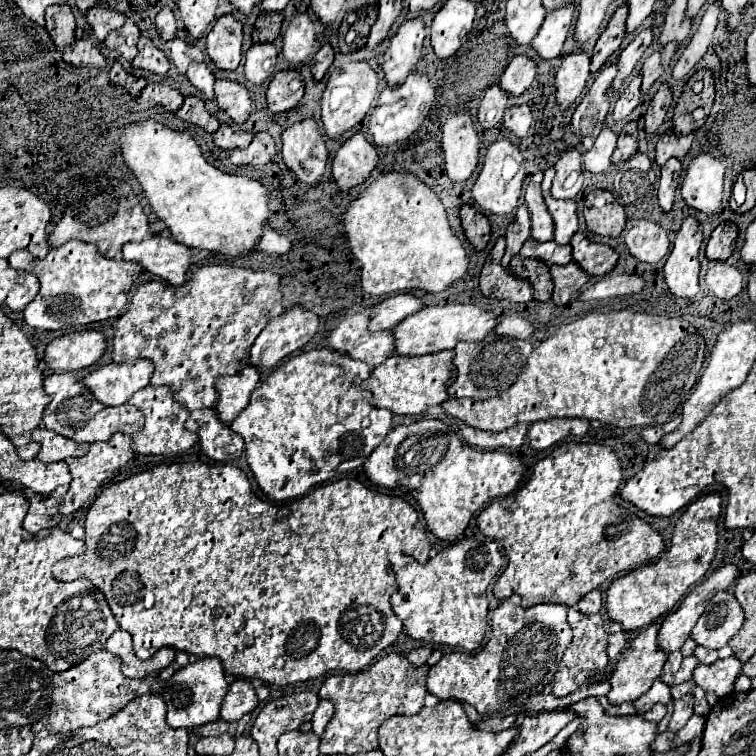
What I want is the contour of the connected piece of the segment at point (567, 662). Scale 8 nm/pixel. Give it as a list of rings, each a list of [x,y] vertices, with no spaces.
[[[570,607],[568,609],[568,623],[574,631],[574,639],[568,647],[568,651],[564,653],[564,659],[558,667],[558,673],[556,673],[556,681],[552,681],[554,685],[554,695],[556,697],[566,697],[570,693],[574,693],[578,687],[582,685],[588,685],[588,681],[594,681],[600,671],[604,671],[604,667],[608,665],[608,655],[606,655],[606,639],[608,639],[608,633],[604,629],[604,619],[602,615],[586,615],[586,613],[580,613],[578,609]]]

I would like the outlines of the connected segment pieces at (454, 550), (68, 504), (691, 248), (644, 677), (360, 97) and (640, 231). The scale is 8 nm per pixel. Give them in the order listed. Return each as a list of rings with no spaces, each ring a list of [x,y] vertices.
[[[462,539],[438,551],[424,565],[400,563],[396,569],[398,591],[390,603],[402,619],[408,635],[418,641],[442,643],[464,651],[476,651],[482,645],[488,625],[486,589],[504,567],[504,557],[496,541]]]
[[[116,433],[110,441],[104,441],[104,443],[92,443],[90,445],[90,451],[84,455],[84,457],[74,457],[74,459],[68,459],[68,467],[70,467],[70,475],[72,475],[72,483],[70,483],[70,489],[64,497],[64,501],[60,503],[58,511],[62,515],[70,515],[74,511],[78,511],[86,501],[90,501],[90,497],[94,497],[102,485],[104,479],[108,479],[116,469],[120,469],[122,465],[126,465],[132,457],[134,457],[134,451],[132,451],[132,437],[124,435],[124,433]]]
[[[686,217],[676,235],[672,253],[664,265],[664,277],[674,297],[692,299],[698,295],[700,291],[700,285],[698,285],[700,247],[702,247],[702,227],[694,217]]]
[[[654,623],[652,627],[646,627],[644,631],[638,633],[638,637],[630,643],[630,647],[626,651],[622,651],[620,659],[616,661],[616,669],[614,673],[610,675],[610,693],[606,695],[608,701],[612,705],[620,705],[624,701],[636,701],[640,695],[644,695],[652,683],[658,679],[663,673],[664,661],[666,661],[666,653],[662,653],[658,647],[656,647],[656,635],[658,635],[658,629],[660,625]]]
[[[364,61],[362,63],[346,63],[340,69],[334,69],[330,73],[326,91],[322,97],[322,123],[324,123],[324,131],[330,139],[340,139],[342,133],[352,129],[366,117],[366,113],[376,97],[376,87],[378,87],[378,75]]]
[[[642,219],[626,233],[626,247],[638,261],[658,263],[668,255],[670,241],[658,223]]]

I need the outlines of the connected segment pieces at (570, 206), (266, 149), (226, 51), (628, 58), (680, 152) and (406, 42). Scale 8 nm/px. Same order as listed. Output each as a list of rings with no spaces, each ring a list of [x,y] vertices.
[[[548,169],[542,179],[542,197],[544,203],[554,219],[556,231],[554,231],[554,241],[558,245],[568,245],[572,235],[578,231],[578,215],[576,215],[576,201],[558,201],[552,199],[550,195],[550,185],[554,179],[554,169]]]
[[[256,133],[250,147],[230,151],[230,161],[240,165],[266,165],[276,155],[276,143],[268,133]]]
[[[224,15],[216,19],[214,29],[206,37],[206,53],[218,69],[236,69],[242,57],[242,25],[232,17]]]
[[[644,29],[640,31],[640,35],[636,35],[636,39],[618,55],[618,73],[614,77],[614,83],[612,83],[612,89],[618,91],[626,77],[636,69],[636,65],[640,63],[644,51],[648,49],[648,45],[652,43],[652,31],[650,29]]]
[[[674,133],[666,135],[662,143],[656,145],[656,163],[662,167],[670,157],[684,159],[684,155],[690,151],[692,139],[694,135],[680,135],[680,137],[676,137]]]
[[[408,19],[398,27],[398,33],[390,39],[390,47],[384,53],[384,79],[388,87],[400,87],[406,77],[416,69],[422,57],[422,43],[426,31],[420,19]]]

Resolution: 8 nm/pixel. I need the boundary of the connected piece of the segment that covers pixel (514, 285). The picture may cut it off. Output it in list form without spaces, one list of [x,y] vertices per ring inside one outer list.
[[[500,237],[488,255],[482,273],[480,273],[480,291],[492,299],[508,299],[514,303],[530,303],[532,287],[524,283],[524,279],[516,279],[508,269],[500,265],[504,255],[504,237]]]

